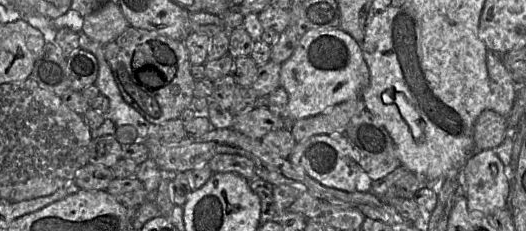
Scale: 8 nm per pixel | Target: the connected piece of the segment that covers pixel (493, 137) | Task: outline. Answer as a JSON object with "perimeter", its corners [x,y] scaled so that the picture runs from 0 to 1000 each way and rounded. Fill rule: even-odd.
{"perimeter":[[[920,476],[901,537],[903,658],[945,641],[966,580],[964,511],[937,476]]]}

